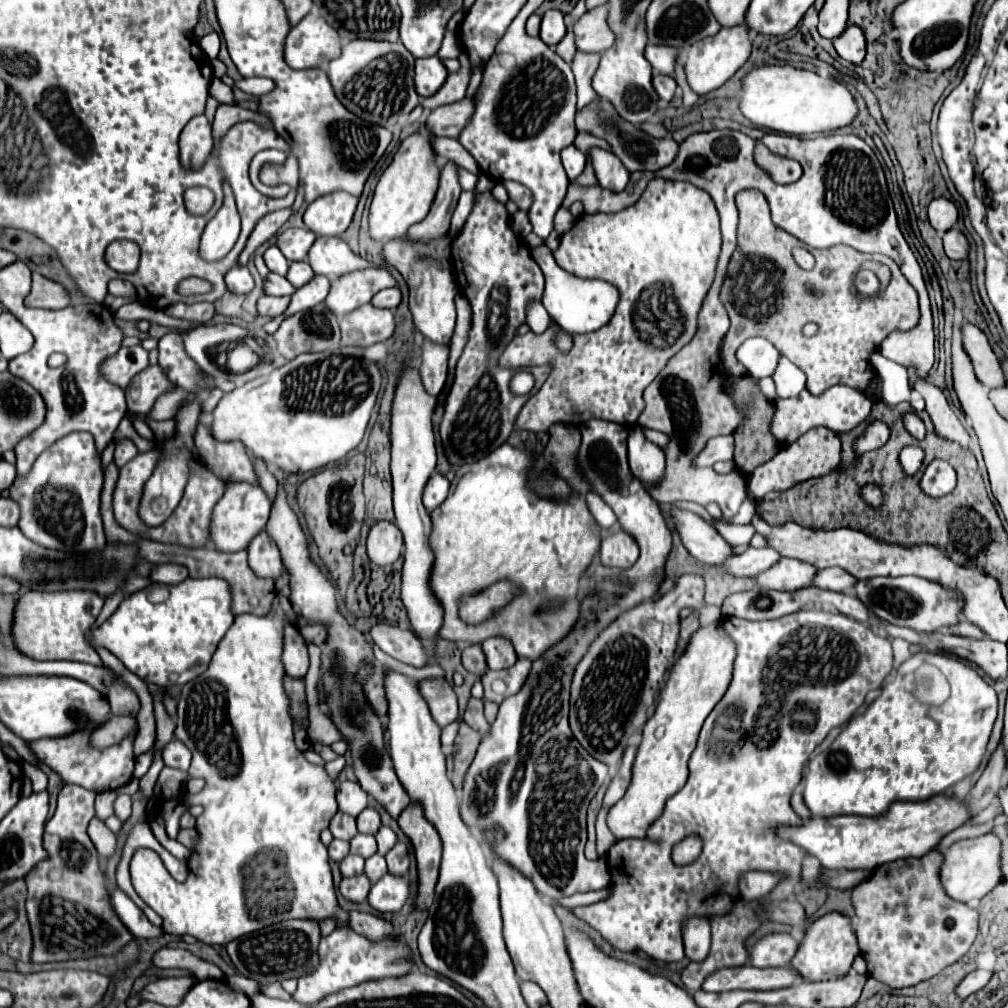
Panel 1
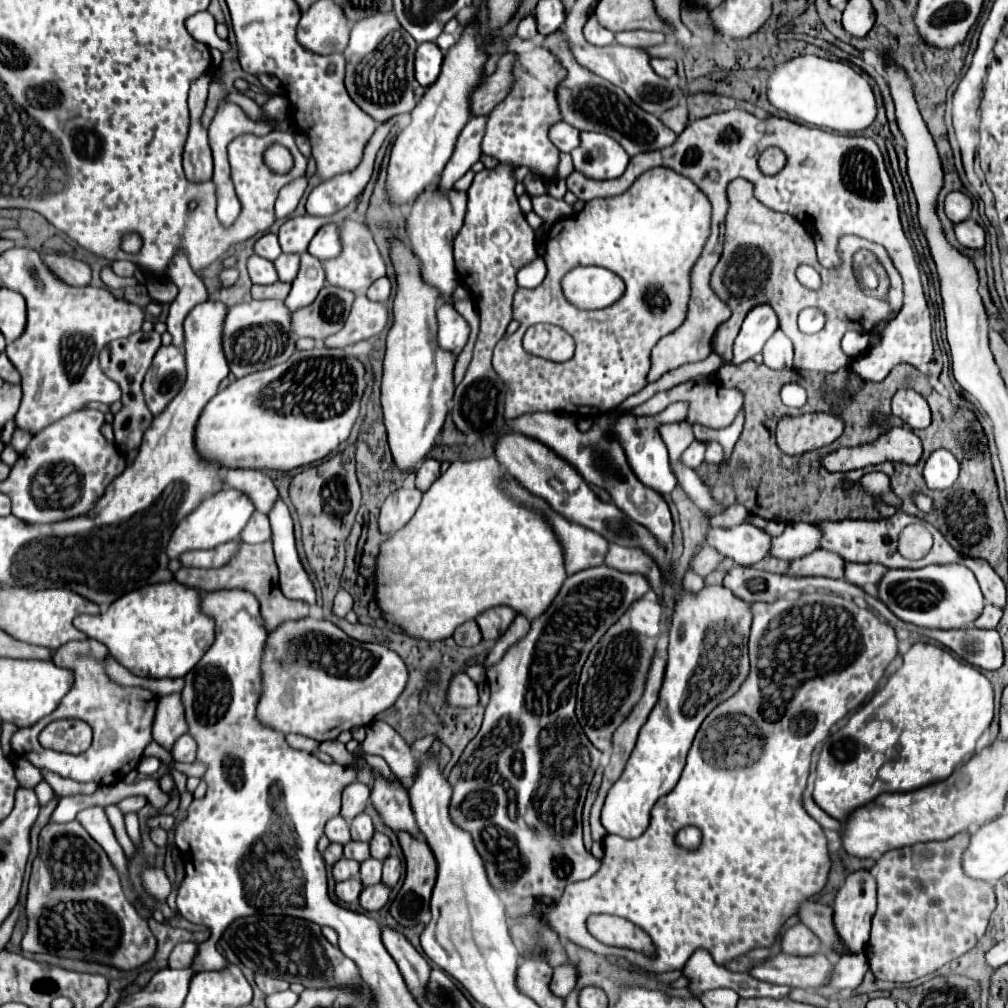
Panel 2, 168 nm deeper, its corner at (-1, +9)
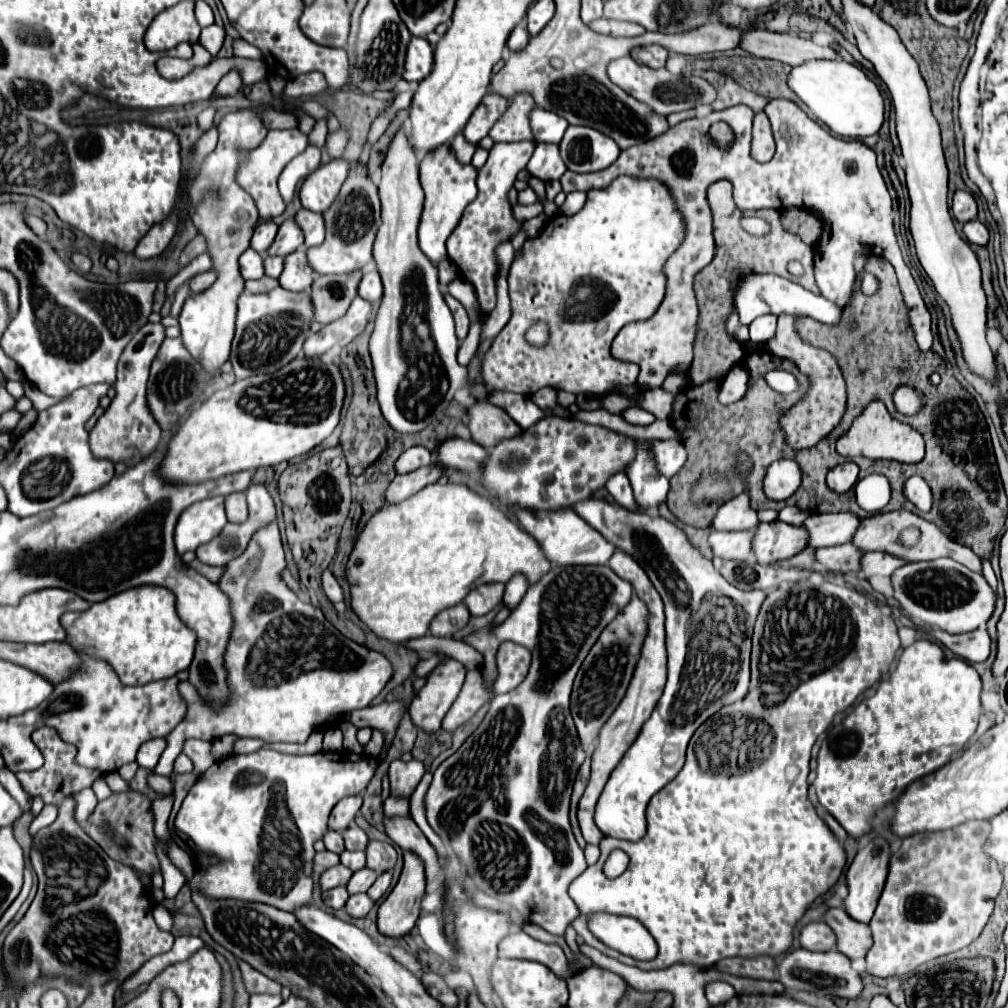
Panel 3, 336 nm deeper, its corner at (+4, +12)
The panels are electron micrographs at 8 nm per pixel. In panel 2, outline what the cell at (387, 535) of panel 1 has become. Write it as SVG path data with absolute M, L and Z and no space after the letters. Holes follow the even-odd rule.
M399 487L395 489L383 503L381 515L379 515L379 529L385 535L391 535L393 531L401 529L417 511L421 503L423 491L417 487Z

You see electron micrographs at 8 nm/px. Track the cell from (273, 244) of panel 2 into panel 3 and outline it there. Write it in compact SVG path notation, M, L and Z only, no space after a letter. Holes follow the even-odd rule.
M260 222L254 228L252 240L250 240L250 248L256 250L258 254L266 254L268 248L270 248L270 244L276 238L276 230L278 230L278 226L274 222Z

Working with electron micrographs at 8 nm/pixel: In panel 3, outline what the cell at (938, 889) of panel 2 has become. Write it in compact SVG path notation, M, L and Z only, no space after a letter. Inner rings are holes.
M970 820L956 828L932 834L916 834L902 840L902 846L892 852L888 878L878 900L878 908L870 920L870 930L874 944L866 954L866 972L878 978L904 976L914 972L918 966L946 956L950 952L958 952L972 944L982 928L986 926L994 898L1002 886L1002 872L996 862L992 862L984 852L982 844L988 836L986 820Z

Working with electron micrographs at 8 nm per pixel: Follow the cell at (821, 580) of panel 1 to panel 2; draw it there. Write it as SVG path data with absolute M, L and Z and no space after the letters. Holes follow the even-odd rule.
M847 563L845 577L849 583L859 585L866 593L878 597L879 579L887 573L885 565L879 563Z

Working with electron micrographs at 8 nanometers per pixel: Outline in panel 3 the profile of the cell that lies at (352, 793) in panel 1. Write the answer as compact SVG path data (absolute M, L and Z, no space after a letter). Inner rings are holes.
M360 794L342 798L342 800L334 806L334 810L332 810L332 814L330 814L328 828L336 830L336 832L346 830L346 828L352 824L352 820L354 820L356 812L360 810L360 806L362 806L362 796L360 796Z

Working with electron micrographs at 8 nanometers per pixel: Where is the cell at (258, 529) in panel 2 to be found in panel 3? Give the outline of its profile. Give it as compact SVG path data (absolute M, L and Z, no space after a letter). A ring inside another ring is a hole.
M234 492L232 496L226 496L226 514L232 524L242 524L248 520L248 506L244 492Z

